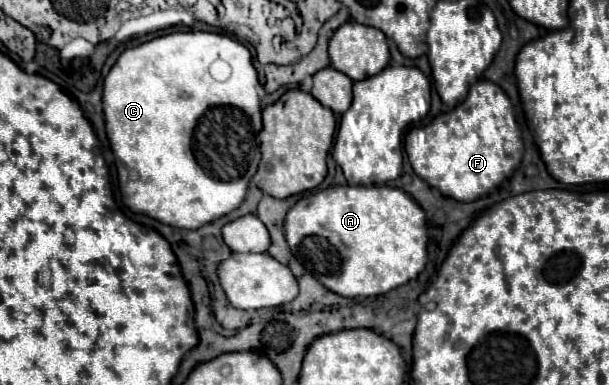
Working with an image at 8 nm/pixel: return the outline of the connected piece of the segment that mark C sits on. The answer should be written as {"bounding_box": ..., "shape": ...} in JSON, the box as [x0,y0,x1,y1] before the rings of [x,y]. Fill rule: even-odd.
{"bounding_box":[103,31,261,229],"shape":[[[209,31],[171,33],[171,35],[151,39],[143,45],[131,47],[125,53],[121,53],[117,63],[111,67],[109,75],[105,77],[103,111],[105,111],[105,123],[107,123],[107,137],[109,137],[111,149],[115,153],[115,167],[117,167],[117,175],[119,175],[123,203],[135,213],[149,215],[165,225],[179,227],[179,229],[199,229],[201,225],[207,225],[227,213],[231,213],[233,209],[237,209],[241,205],[241,201],[245,199],[249,181],[255,175],[259,159],[261,159],[259,141],[257,141],[257,133],[261,131],[261,105],[259,105],[259,97],[257,97],[257,83],[259,83],[259,77],[251,65],[249,49],[243,43],[231,39],[229,35],[223,35],[223,33],[209,33]]]}

